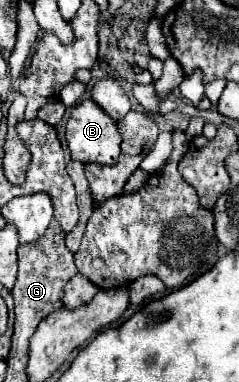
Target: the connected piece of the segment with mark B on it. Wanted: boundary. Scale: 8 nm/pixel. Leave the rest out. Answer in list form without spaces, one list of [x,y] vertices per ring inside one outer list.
[[[84,99],[72,109],[66,121],[66,139],[68,139],[68,149],[72,159],[80,163],[112,165],[120,155],[120,143],[122,143],[120,131],[116,123],[92,99]]]

